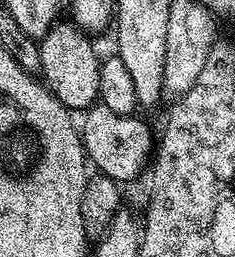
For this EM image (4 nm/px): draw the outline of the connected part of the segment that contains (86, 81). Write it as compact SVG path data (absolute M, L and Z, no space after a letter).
M56 22L55 26L49 29L47 36L38 40L41 53L41 79L47 90L59 98L68 111L83 113L87 108L96 106L99 98L101 55L95 52L95 47L91 44L92 36L88 32L76 27L74 22L63 22Z

